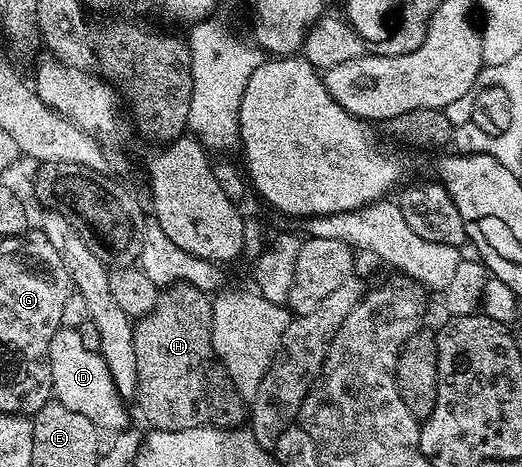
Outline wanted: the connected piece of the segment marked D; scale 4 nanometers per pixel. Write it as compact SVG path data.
M62 327L57 330L49 344L49 362L51 363L53 393L56 400L63 403L63 407L71 407L71 411L79 411L79 415L87 415L87 419L91 419L91 423L95 423L98 430L101 431L105 431L105 429L121 431L130 424L129 413L125 410L126 402L113 385L111 371L107 367L107 363L101 358L98 350L83 347L83 339L79 339L76 329Z

